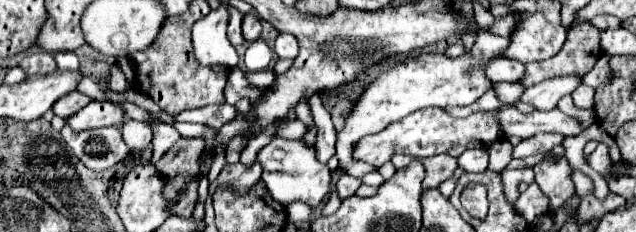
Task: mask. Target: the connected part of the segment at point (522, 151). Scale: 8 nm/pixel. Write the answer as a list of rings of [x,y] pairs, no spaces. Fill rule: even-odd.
[[[536,134],[532,138],[522,140],[514,148],[514,158],[526,158],[526,156],[534,156],[534,154],[544,154],[544,152],[552,150],[554,146],[560,146],[562,142],[564,142],[562,134]]]

